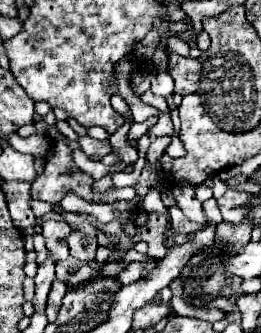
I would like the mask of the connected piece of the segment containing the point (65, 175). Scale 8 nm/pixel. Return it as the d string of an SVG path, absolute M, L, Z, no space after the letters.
M56 138L56 140L50 140L50 150L46 154L46 163L44 166L44 172L38 180L32 182L32 190L30 190L30 196L34 200L44 200L44 202L50 202L50 204L60 204L60 200L68 194L68 192L74 192L76 196L80 196L82 200L86 202L92 202L92 204L108 204L108 202L120 202L120 200L134 200L136 192L134 188L108 188L106 192L94 192L92 190L92 184L94 184L94 178L86 172L82 172L74 160L72 160L72 148L68 146L68 140L66 138Z

